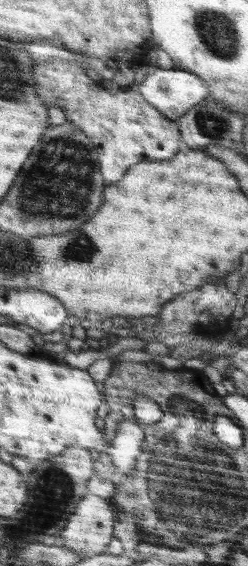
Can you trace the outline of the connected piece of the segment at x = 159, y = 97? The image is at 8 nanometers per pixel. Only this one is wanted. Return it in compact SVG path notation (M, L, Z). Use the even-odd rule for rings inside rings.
M154 68L133 87L148 103L174 120L209 98L207 82L181 68Z

